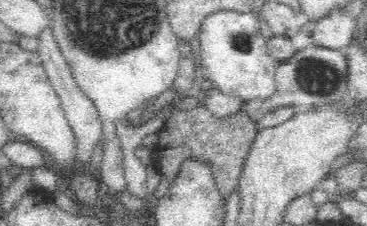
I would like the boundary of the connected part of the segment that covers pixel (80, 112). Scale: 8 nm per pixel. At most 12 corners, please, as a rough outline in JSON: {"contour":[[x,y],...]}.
{"contour":[[52,26],[36,54],[76,138],[76,162],[90,164],[104,122],[80,90]]}

